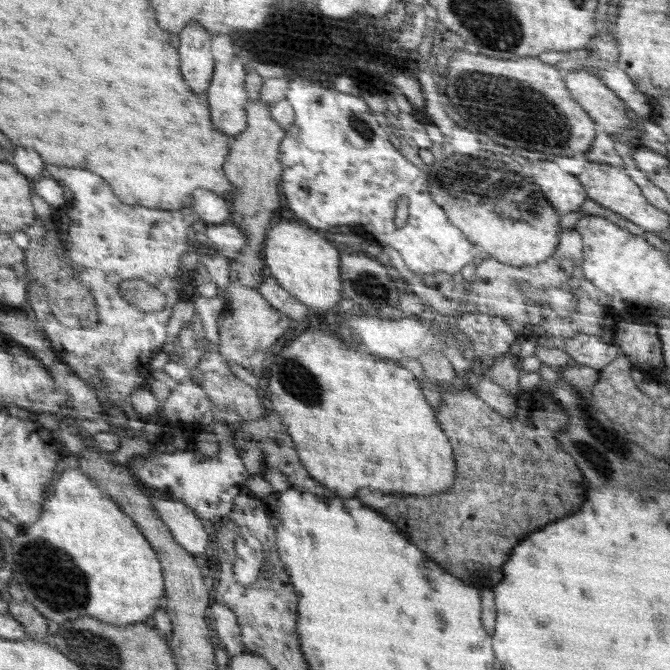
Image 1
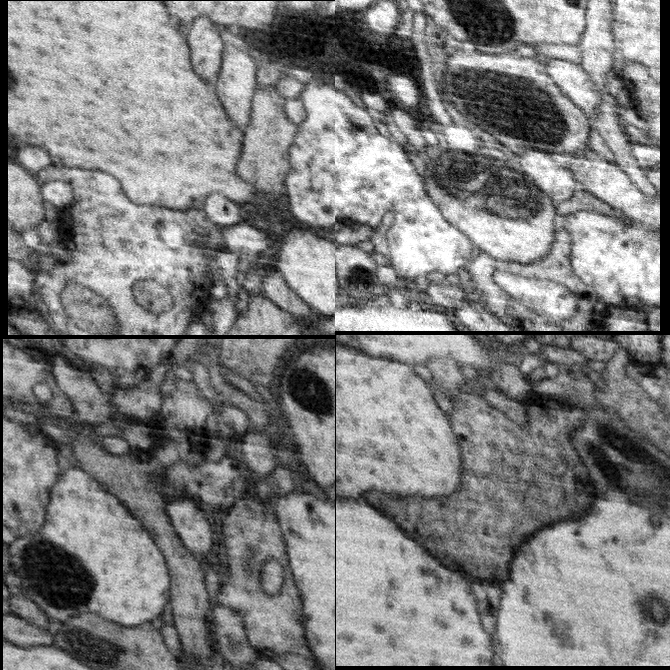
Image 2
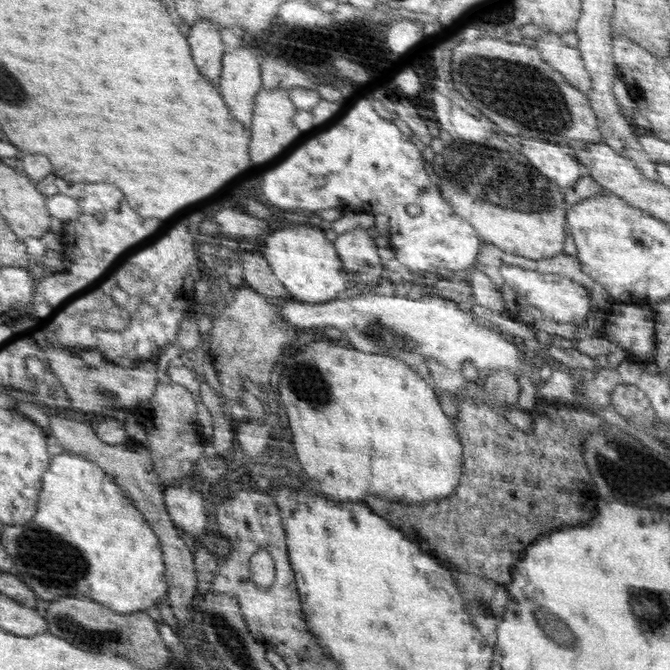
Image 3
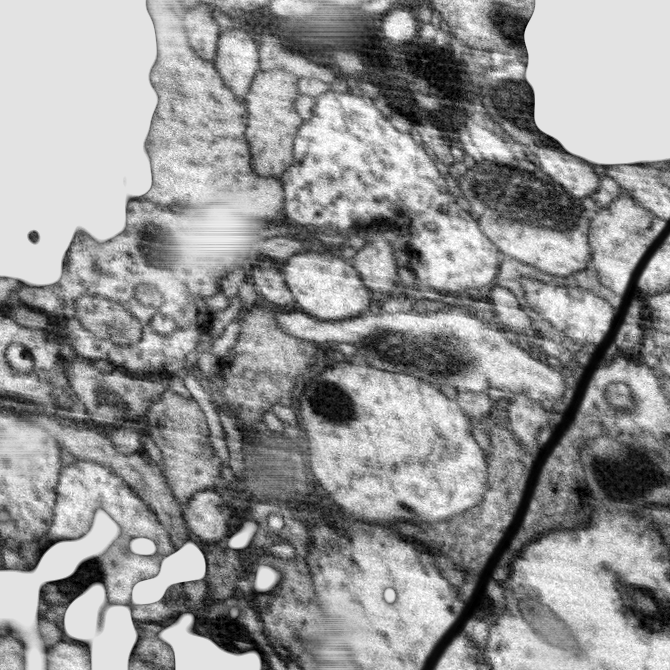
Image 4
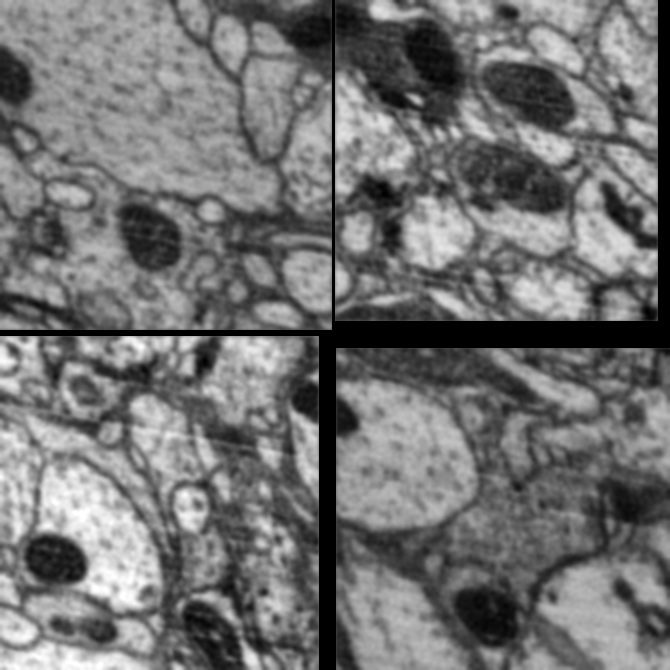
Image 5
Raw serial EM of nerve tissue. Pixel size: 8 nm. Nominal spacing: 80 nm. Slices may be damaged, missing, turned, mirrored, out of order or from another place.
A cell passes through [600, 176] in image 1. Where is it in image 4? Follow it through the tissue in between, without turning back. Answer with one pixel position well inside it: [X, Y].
[640, 181]

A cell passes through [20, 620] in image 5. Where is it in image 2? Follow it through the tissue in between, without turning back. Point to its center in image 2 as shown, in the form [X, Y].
[17, 629]

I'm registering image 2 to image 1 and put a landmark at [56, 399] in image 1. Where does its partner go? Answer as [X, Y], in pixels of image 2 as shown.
[58, 402]

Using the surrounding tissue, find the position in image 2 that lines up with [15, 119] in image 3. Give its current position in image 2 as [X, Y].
[14, 108]

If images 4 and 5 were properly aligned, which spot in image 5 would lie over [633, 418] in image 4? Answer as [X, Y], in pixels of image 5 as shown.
[646, 438]

